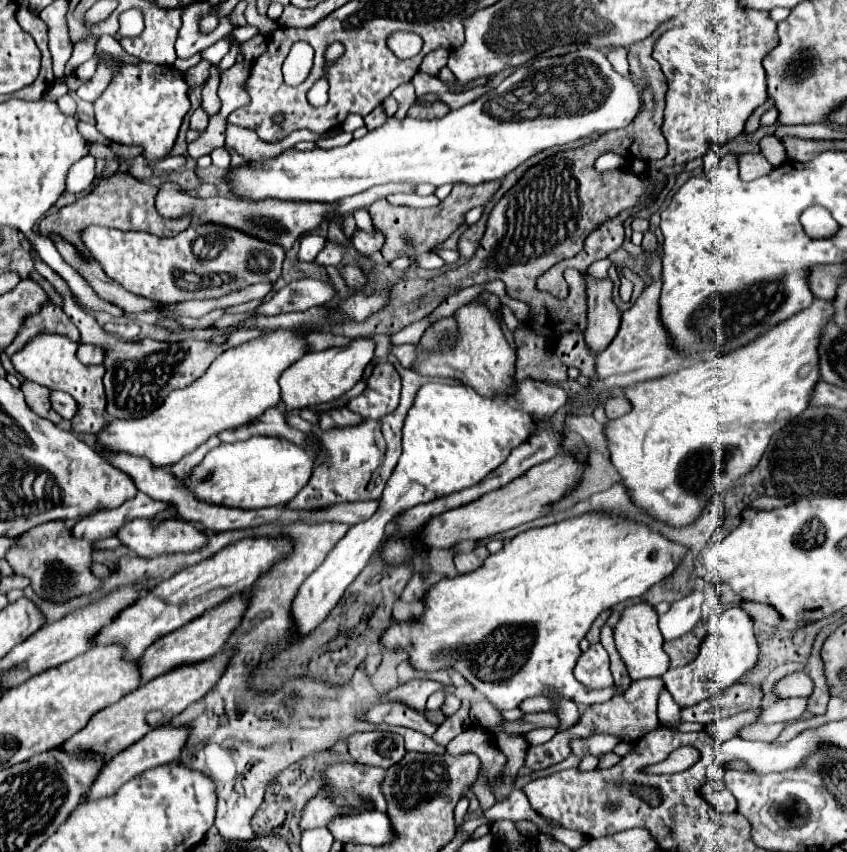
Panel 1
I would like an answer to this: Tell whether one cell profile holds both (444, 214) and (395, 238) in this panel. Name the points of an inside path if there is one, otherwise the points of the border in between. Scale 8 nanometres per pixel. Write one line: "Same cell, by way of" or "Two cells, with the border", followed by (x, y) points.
Same cell, by way of (422, 231)

